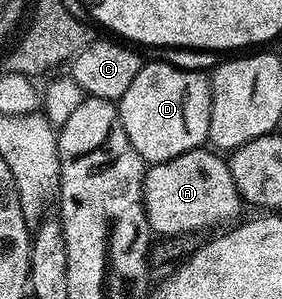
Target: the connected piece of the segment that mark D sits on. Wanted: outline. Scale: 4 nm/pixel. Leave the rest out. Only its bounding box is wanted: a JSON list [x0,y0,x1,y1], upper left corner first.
[118,60,211,163]

